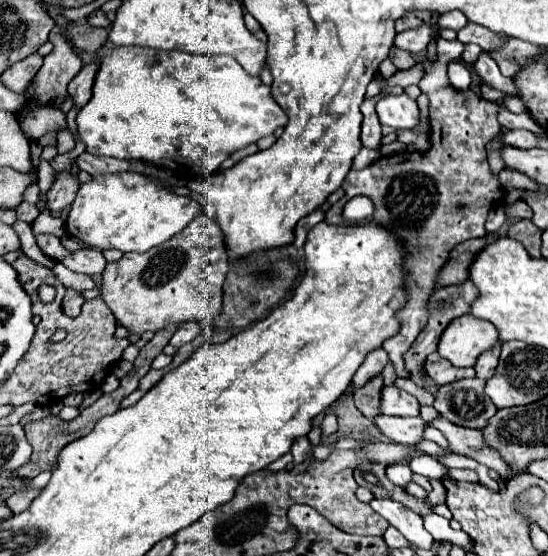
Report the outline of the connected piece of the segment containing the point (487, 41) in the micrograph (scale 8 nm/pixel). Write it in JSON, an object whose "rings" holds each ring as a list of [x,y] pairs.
{"rings":[[[468,23],[464,29],[458,31],[458,41],[476,43],[482,47],[482,51],[490,51],[492,47],[500,47],[500,43],[504,43],[504,39],[508,39],[508,37],[492,33],[486,27],[474,25],[474,23]]]}

